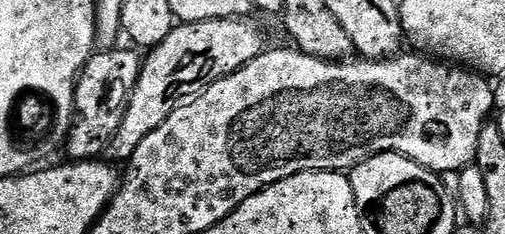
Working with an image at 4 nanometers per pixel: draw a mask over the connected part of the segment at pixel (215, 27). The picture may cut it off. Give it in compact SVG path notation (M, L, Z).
M211 19L196 21L190 25L178 24L154 49L148 50L141 63L141 74L135 83L133 93L129 97L129 106L123 115L123 123L119 123L119 131L105 148L104 156L110 162L128 162L130 155L186 101L207 91L211 83L239 71L247 63L251 63L260 53L266 52L267 44L261 33L245 19Z

